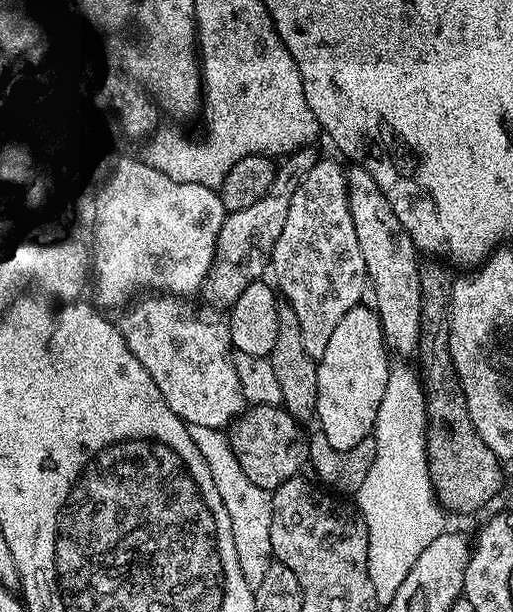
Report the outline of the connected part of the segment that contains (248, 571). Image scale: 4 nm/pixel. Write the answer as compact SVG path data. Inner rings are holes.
M205 424L188 426L187 431L197 444L197 452L209 464L209 476L217 484L217 492L229 512L229 524L233 524L233 545L237 547L237 560L241 564L241 576L251 587L261 584L265 572L269 572L273 561L273 540L269 540L269 528L273 524L271 494L253 484L250 473L241 468L237 456L233 456L230 437L223 430L205 428Z

